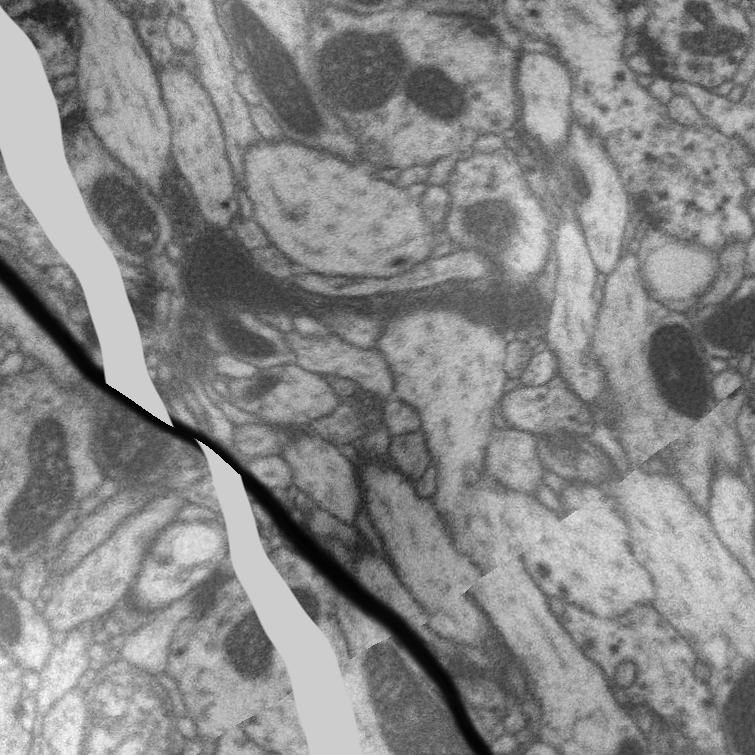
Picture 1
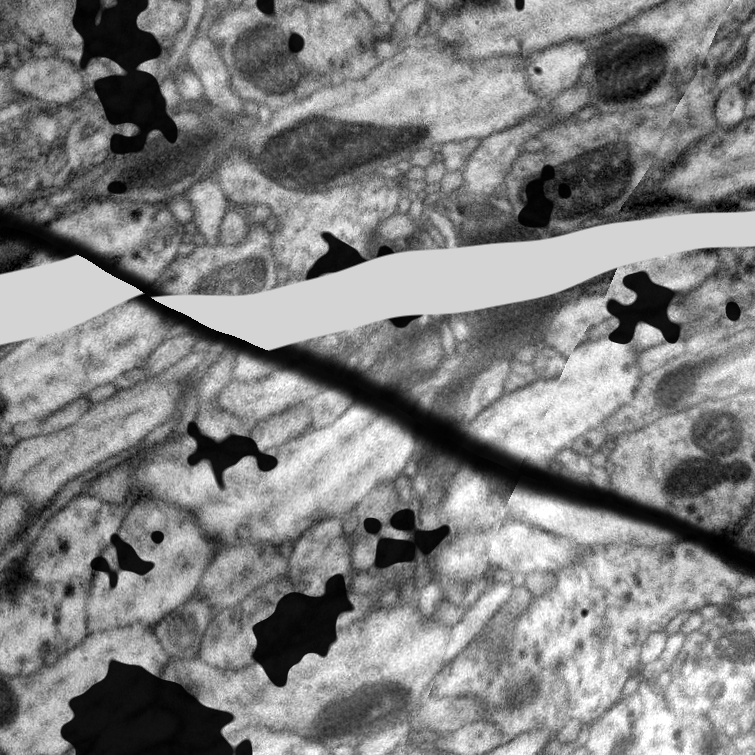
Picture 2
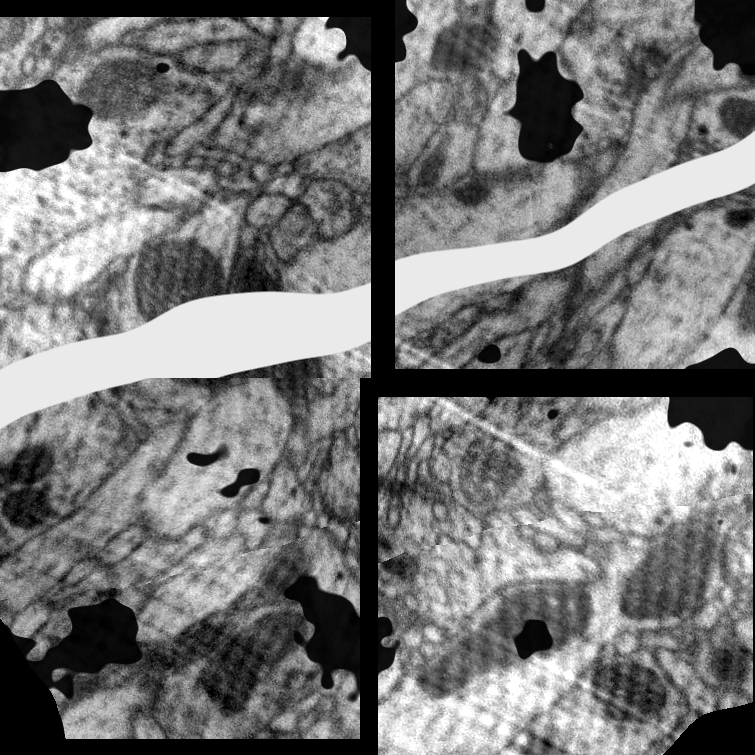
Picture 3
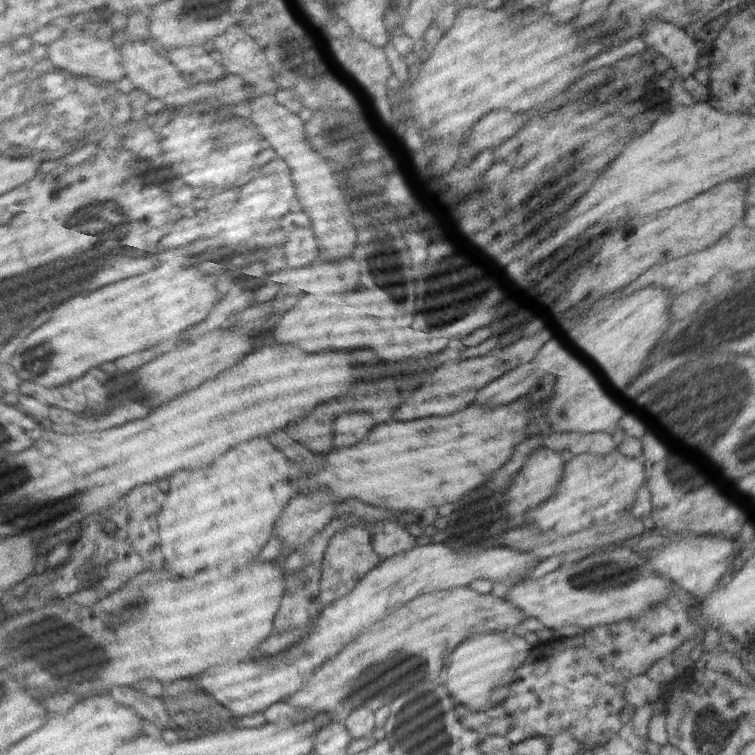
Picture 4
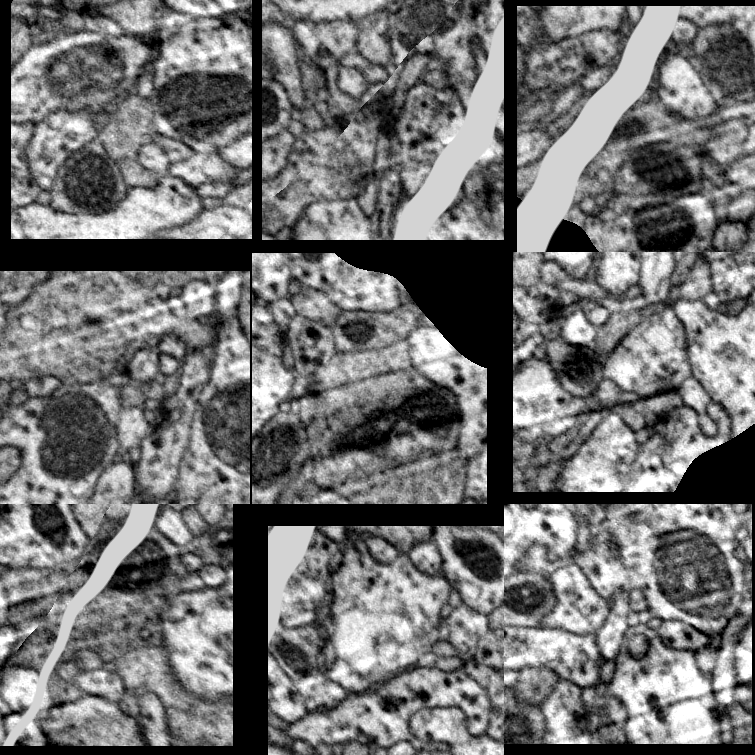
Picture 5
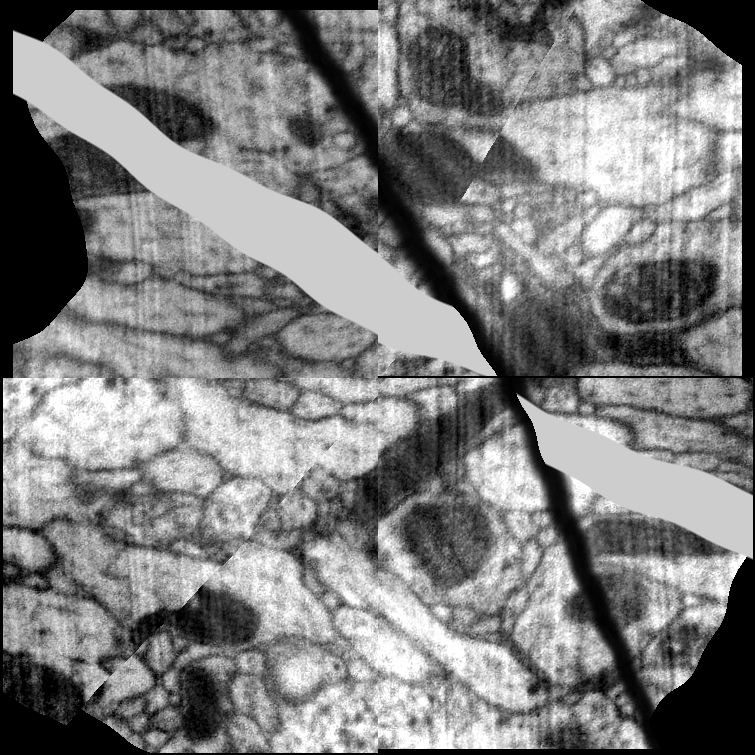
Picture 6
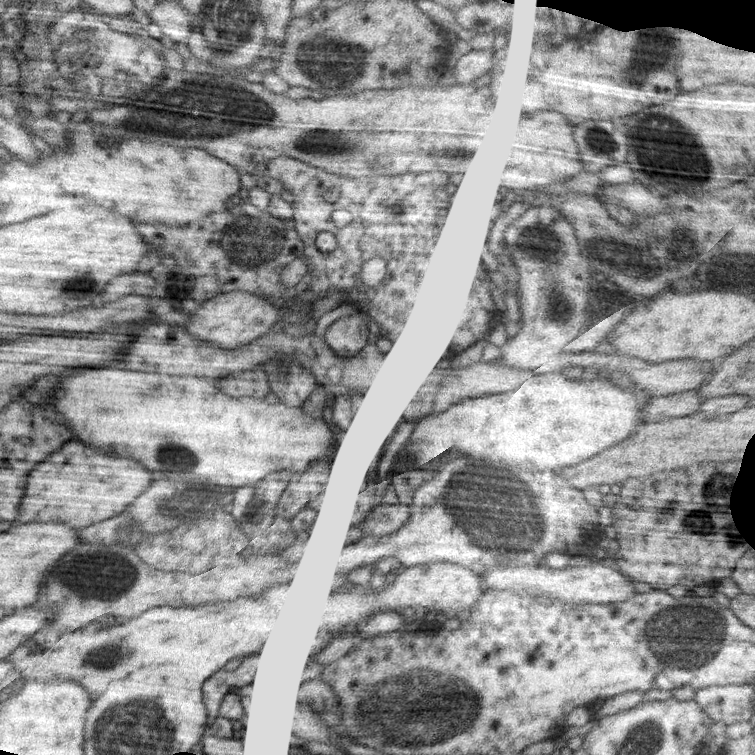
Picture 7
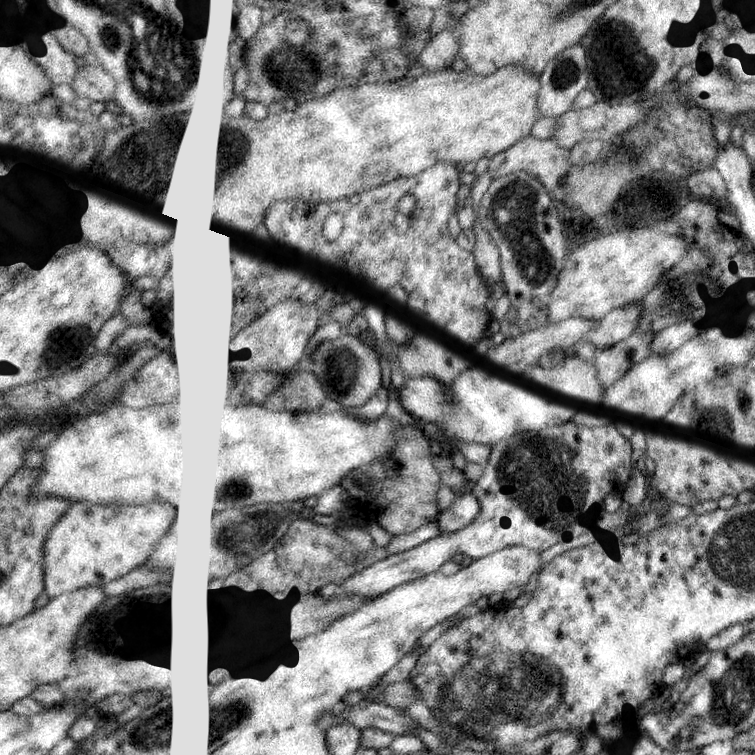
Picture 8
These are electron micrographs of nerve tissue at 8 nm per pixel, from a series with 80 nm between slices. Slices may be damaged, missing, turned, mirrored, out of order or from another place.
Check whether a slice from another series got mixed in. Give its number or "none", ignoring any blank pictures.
5

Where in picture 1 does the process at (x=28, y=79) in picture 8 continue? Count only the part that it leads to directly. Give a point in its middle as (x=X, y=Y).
(x=63, y=726)

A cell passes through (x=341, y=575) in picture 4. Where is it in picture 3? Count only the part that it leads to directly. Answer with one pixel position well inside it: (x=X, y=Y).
(x=329, y=201)

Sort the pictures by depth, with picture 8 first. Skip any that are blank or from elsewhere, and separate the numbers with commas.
8, 7, 3, 2, 6, 1, 4

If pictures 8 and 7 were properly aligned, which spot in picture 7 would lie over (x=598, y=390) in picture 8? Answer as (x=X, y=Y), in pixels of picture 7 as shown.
(x=615, y=423)

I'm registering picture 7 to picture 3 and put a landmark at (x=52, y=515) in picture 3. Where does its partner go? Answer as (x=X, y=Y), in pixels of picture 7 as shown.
(x=705, y=474)

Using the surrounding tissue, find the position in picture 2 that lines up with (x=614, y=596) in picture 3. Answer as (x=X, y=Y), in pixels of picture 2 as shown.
(x=227, y=152)

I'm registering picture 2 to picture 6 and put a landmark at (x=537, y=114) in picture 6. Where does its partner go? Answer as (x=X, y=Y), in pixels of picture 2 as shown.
(x=371, y=94)

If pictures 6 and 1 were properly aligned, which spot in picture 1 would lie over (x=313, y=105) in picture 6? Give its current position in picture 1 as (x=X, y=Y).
(x=220, y=651)

